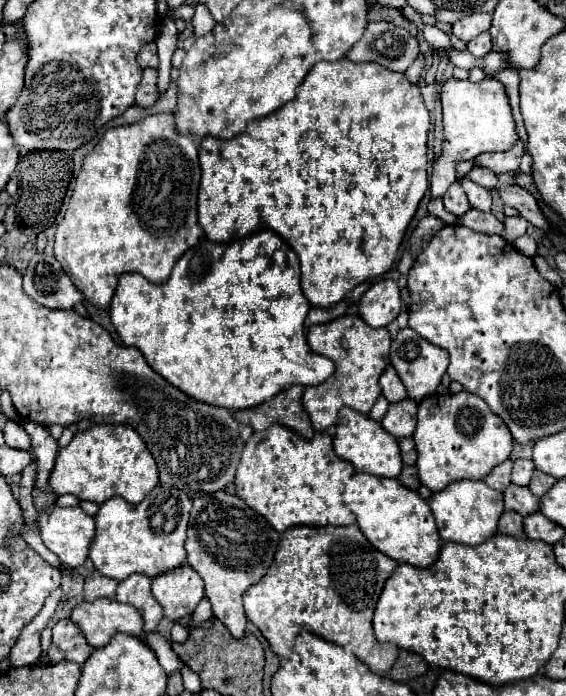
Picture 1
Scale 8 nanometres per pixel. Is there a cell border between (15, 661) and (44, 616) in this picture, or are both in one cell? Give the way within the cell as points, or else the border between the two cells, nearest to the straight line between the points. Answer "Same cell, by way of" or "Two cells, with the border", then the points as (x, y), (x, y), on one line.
Same cell, by way of (27, 635)

